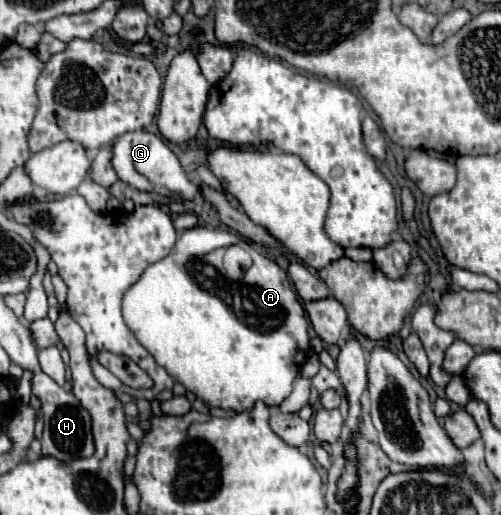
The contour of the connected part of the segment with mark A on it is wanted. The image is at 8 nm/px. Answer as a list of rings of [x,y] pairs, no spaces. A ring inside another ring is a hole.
[[[186,229],[178,237],[170,255],[150,265],[126,291],[122,315],[138,343],[172,375],[174,381],[180,381],[206,405],[236,413],[250,411],[256,401],[264,401],[268,407],[278,407],[290,395],[296,375],[302,369],[302,361],[310,349],[308,319],[294,289],[290,287],[288,275],[274,261],[266,259],[244,239],[226,229]],[[230,245],[244,247],[254,259],[254,265],[246,269],[244,279],[238,281],[238,297],[236,283],[222,267],[224,251]]]

